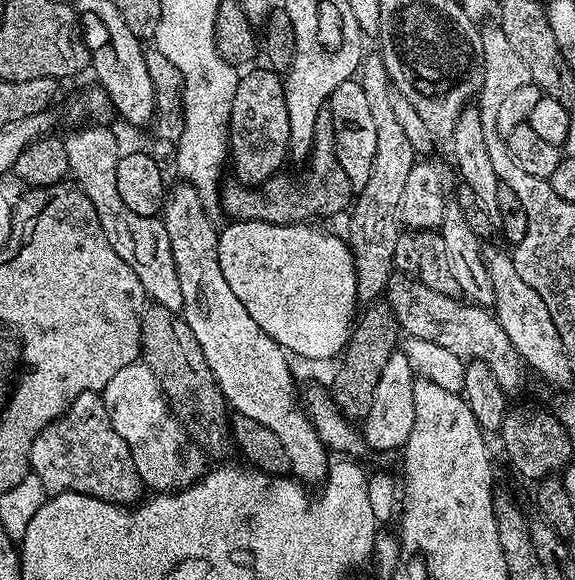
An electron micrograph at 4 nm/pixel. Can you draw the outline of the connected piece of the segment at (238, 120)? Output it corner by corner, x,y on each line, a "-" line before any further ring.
268,66
257,68
240,77
235,86
235,98
231,98
231,114
229,115
229,139
227,152
231,157
231,168
237,171
236,179
242,184
260,186
272,176
282,171
281,163
289,156
289,135
291,122
287,119
287,94
282,73
273,71

